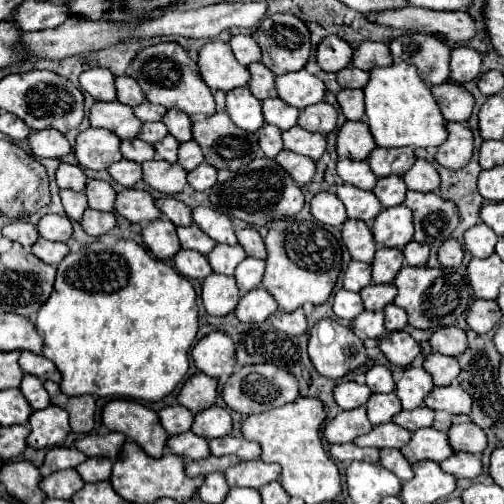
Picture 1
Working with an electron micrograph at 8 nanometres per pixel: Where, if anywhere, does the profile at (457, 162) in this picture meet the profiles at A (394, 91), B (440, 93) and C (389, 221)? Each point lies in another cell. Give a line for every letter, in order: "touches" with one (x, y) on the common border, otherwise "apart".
A: touches (447, 135)
B: touches (456, 121)
C: apart

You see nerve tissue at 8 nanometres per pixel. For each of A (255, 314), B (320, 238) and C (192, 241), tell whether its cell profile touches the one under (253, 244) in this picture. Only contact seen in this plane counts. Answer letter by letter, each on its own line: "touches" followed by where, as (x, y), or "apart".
A: apart
B: touches (265, 248)
C: apart

